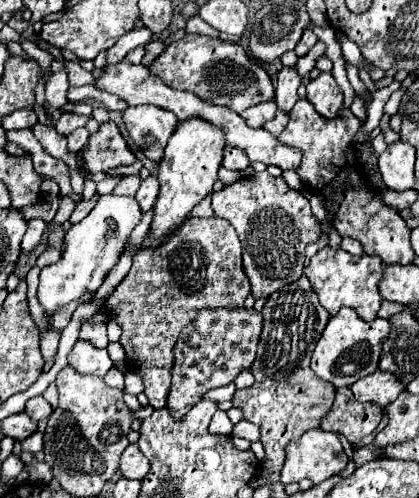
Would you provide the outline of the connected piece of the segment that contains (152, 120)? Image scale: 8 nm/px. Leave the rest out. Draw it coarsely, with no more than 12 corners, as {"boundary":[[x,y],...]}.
{"boundary":[[129,106],[123,122],[133,142],[155,162],[177,126],[171,112]]}

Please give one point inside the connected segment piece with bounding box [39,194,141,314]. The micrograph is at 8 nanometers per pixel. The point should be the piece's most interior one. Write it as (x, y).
(93, 246)

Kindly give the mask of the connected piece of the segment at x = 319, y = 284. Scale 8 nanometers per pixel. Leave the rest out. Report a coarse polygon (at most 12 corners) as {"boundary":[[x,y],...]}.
{"boundary":[[319,250],[303,274],[321,306],[375,320],[383,262]]}

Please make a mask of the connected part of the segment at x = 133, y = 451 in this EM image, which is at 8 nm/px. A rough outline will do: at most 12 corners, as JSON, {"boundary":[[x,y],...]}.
{"boundary":[[129,444],[121,454],[121,474],[143,480],[149,460],[137,444]]}

